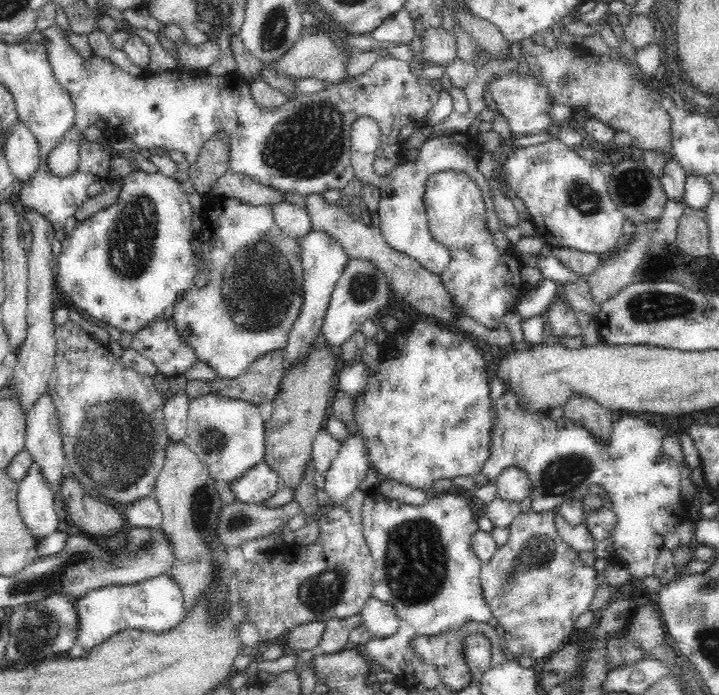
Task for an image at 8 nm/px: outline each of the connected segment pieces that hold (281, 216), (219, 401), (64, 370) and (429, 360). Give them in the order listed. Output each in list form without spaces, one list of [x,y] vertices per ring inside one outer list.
[[[282,202],[273,206],[276,225],[288,237],[300,239],[312,230],[312,222],[308,212],[298,204]]]
[[[210,393],[189,400],[183,441],[208,467],[214,480],[232,484],[263,461],[266,454],[264,423],[258,405],[244,400],[223,399]]]
[[[68,321],[58,326],[54,335],[56,354],[45,392],[56,405],[66,472],[74,475],[87,491],[96,496],[106,496],[118,504],[136,502],[148,496],[156,498],[156,480],[163,469],[169,443],[163,415],[166,395],[156,391],[153,376],[141,375],[126,367],[121,357],[116,357],[108,347],[98,344],[75,322]]]
[[[416,322],[412,328],[408,328],[406,332],[402,332],[396,340],[390,342],[390,346],[384,350],[386,356],[380,358],[380,372],[378,376],[370,378],[370,384],[366,384],[361,392],[353,398],[353,407],[356,422],[358,422],[358,430],[360,435],[364,437],[364,442],[368,445],[371,466],[377,472],[377,482],[384,480],[398,480],[402,484],[411,485],[412,488],[424,489],[431,492],[431,486],[441,478],[456,478],[456,476],[472,476],[482,470],[484,464],[487,463],[488,456],[491,455],[491,432],[494,430],[496,422],[498,422],[498,412],[495,409],[496,400],[489,398],[490,378],[488,378],[488,368],[486,368],[486,360],[482,356],[482,348],[468,338],[468,333],[456,334],[450,332],[448,328],[438,326],[436,322]]]

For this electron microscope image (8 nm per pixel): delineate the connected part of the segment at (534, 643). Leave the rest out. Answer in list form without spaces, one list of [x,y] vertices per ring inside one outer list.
[[[554,511],[521,512],[509,526],[510,534],[506,544],[497,547],[494,556],[481,568],[480,580],[484,600],[487,601],[493,617],[498,619],[508,644],[510,657],[528,657],[535,661],[550,657],[568,644],[573,632],[574,622],[580,614],[589,610],[589,604],[595,597],[597,586],[594,567],[585,565],[574,550],[559,535],[556,528]]]

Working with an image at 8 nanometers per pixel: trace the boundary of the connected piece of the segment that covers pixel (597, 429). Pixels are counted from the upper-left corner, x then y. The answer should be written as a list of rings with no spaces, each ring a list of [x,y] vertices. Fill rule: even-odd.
[[[574,394],[566,402],[564,416],[568,420],[575,421],[576,424],[583,425],[598,440],[608,441],[609,434],[612,433],[612,411],[604,408],[595,400],[587,396]]]

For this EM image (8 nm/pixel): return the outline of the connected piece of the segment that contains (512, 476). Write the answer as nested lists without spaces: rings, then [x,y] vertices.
[[[510,467],[495,480],[497,486],[496,499],[507,500],[511,503],[520,503],[524,498],[531,496],[533,484],[528,473],[518,467]]]

